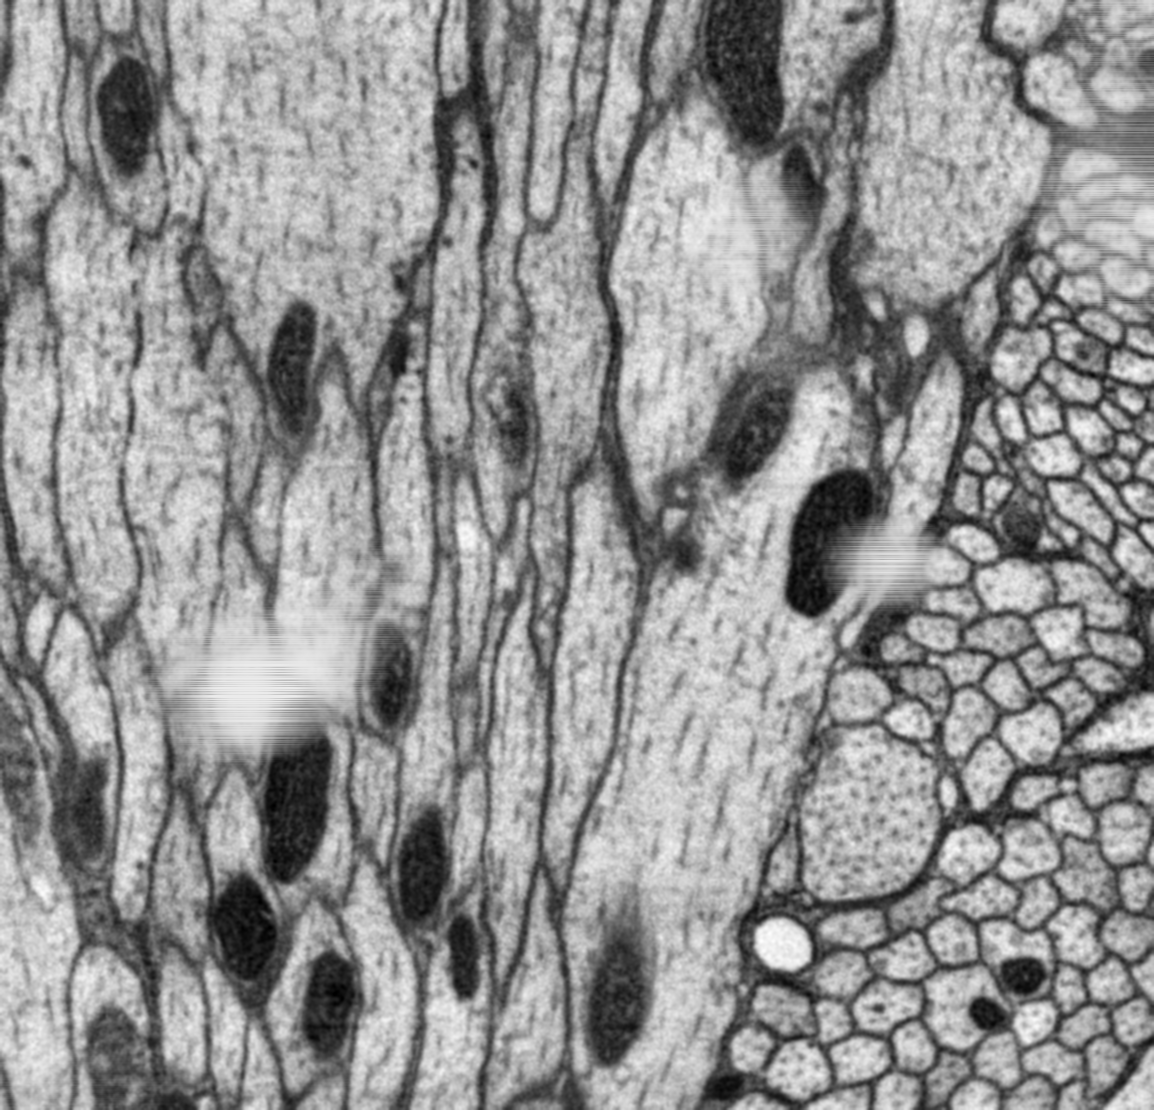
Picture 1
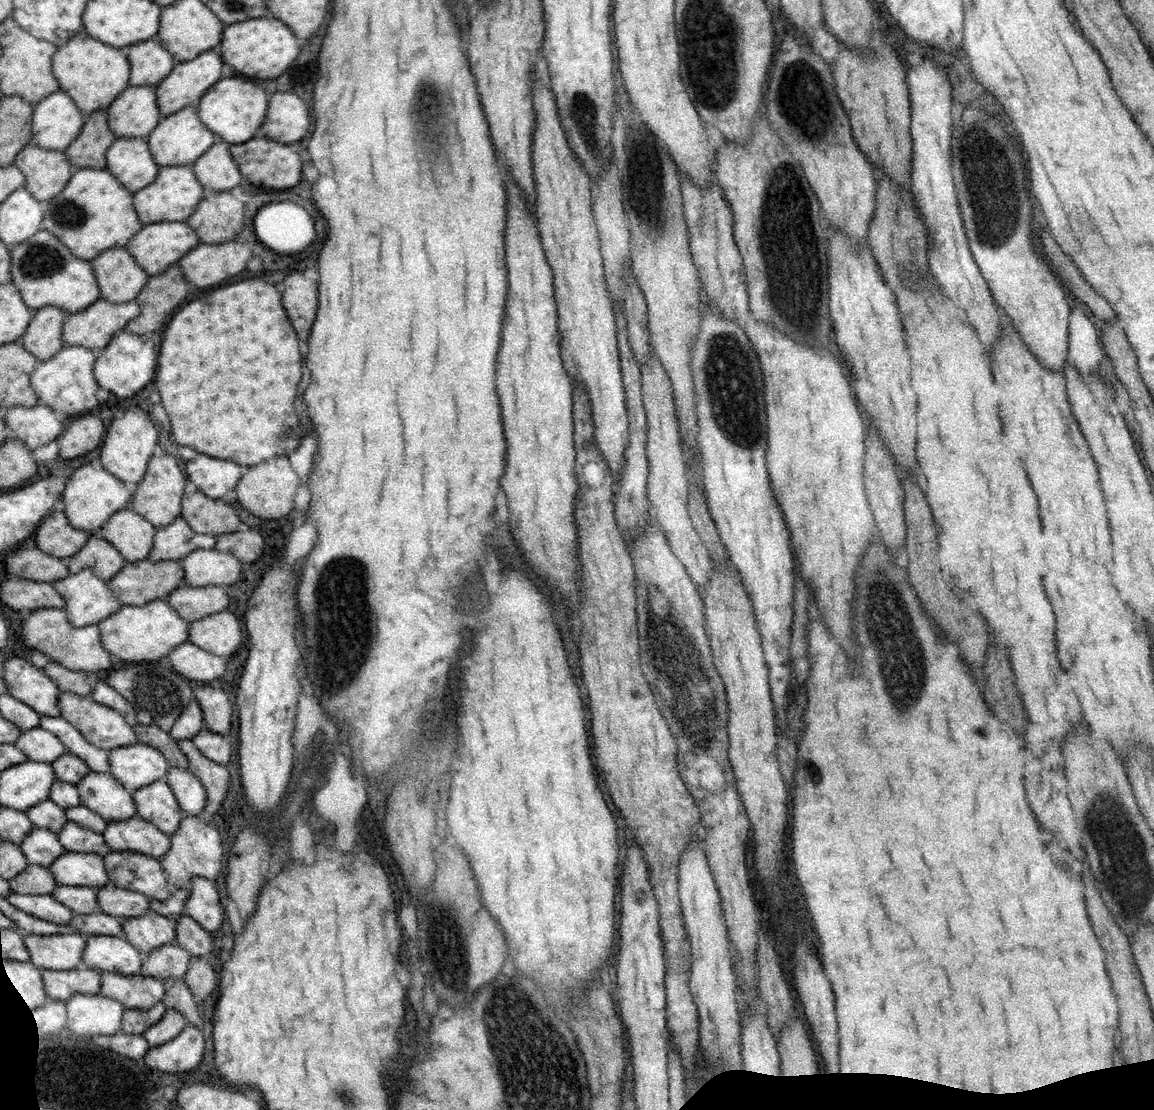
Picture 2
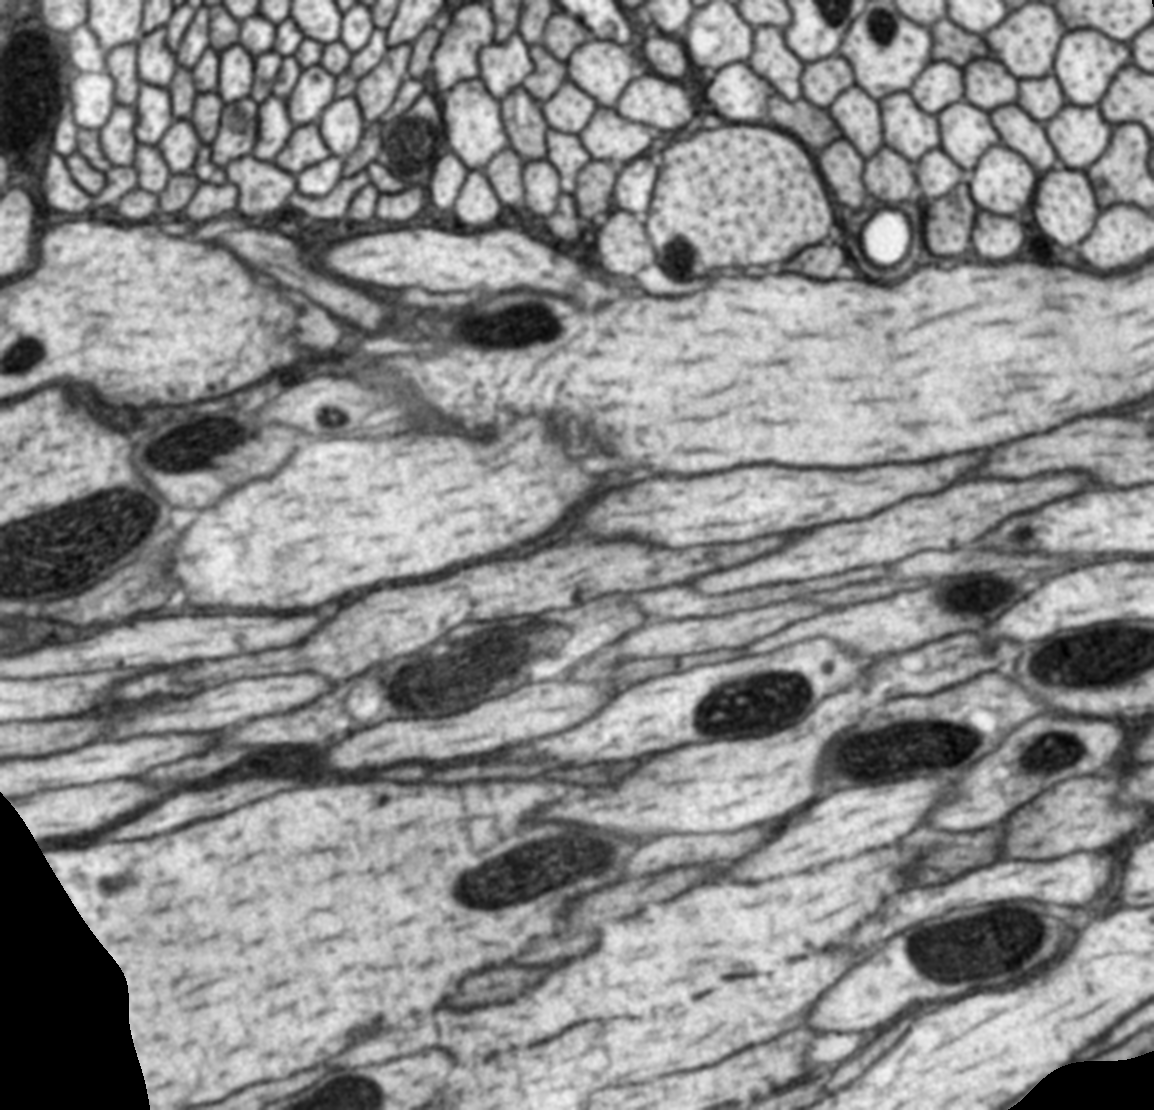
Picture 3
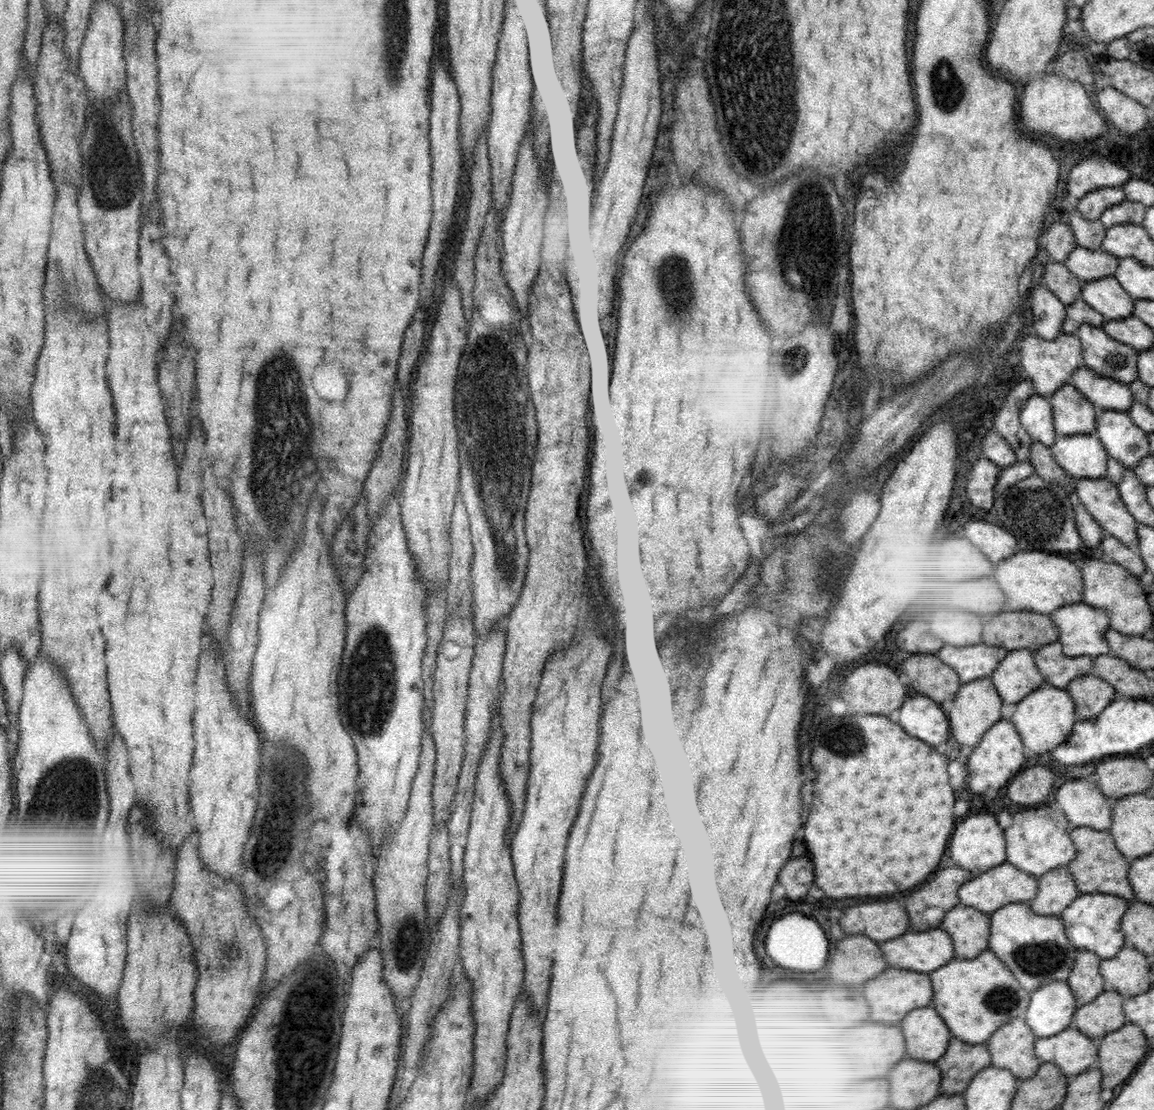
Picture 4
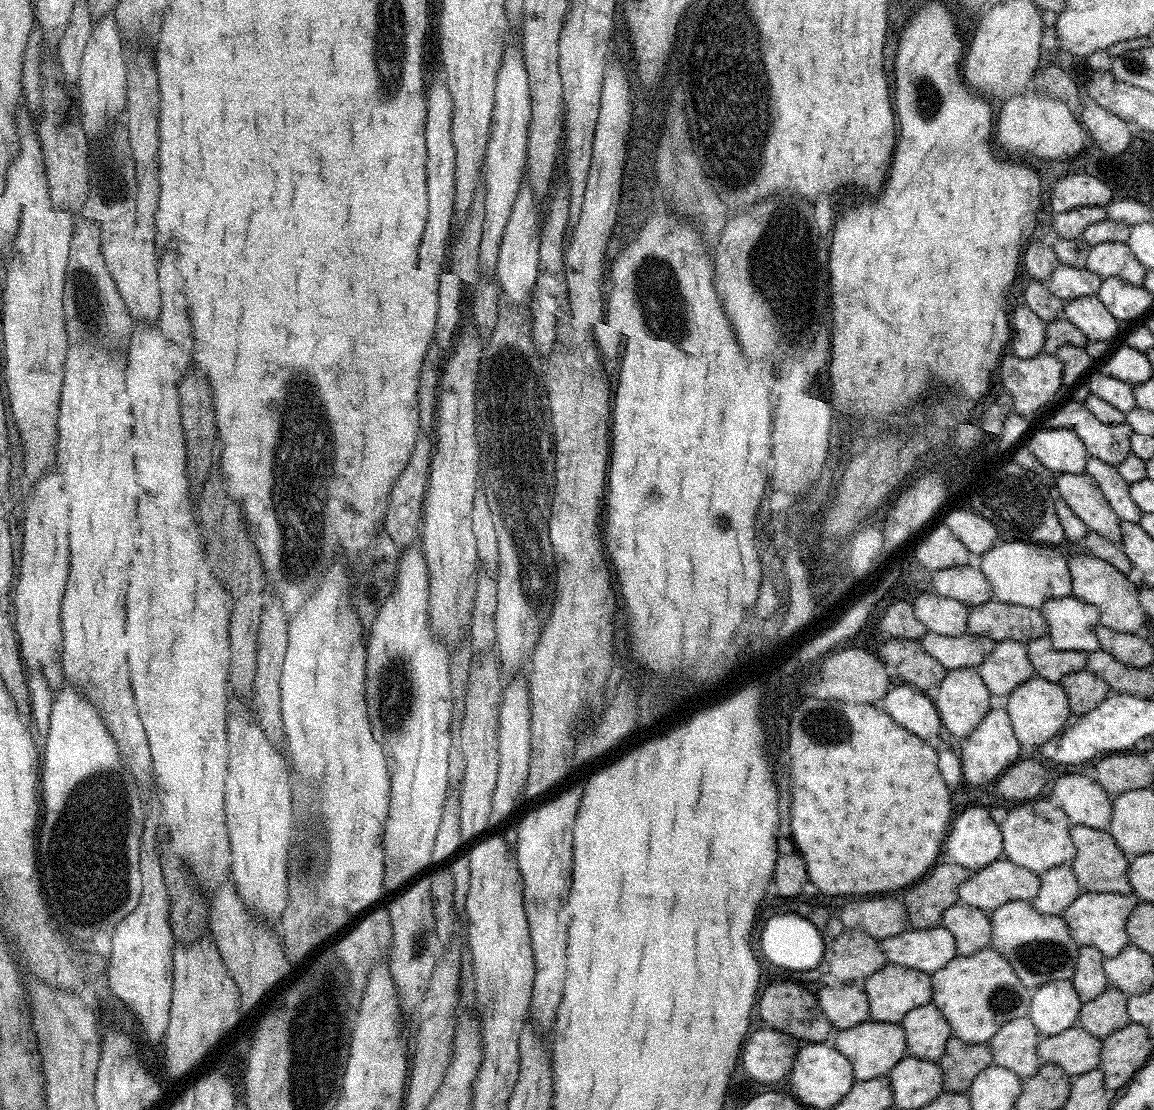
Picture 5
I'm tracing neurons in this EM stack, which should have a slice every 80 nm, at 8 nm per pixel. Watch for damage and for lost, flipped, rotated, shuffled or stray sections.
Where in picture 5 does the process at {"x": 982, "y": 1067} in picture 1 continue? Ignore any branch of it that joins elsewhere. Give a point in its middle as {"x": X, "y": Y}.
{"x": 1015, "y": 1046}

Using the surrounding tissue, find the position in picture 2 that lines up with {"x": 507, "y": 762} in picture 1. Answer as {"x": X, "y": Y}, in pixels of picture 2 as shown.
{"x": 595, "y": 337}

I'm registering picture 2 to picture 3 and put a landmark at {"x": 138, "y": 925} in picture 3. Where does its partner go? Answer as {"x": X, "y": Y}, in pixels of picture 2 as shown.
{"x": 920, "y": 1015}

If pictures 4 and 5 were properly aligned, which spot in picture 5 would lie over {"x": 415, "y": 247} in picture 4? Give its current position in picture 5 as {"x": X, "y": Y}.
{"x": 413, "y": 247}

